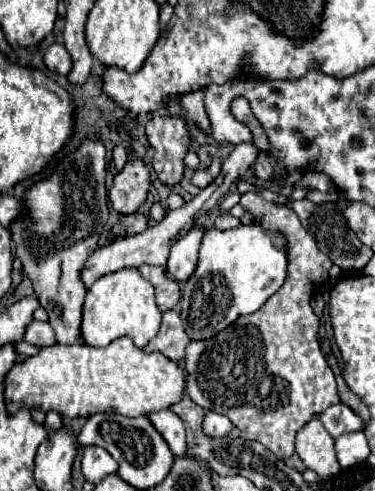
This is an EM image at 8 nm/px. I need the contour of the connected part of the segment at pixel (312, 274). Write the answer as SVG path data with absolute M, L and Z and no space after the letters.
M245 193L241 195L241 205L253 213L255 221L261 223L265 229L277 229L285 233L287 247L289 247L289 273L283 283L283 287L267 299L267 303L245 317L239 317L233 325L223 329L211 339L205 341L191 341L187 345L185 353L185 369L187 369L187 395L189 399L203 407L205 411L215 411L225 417L241 431L241 439L255 439L261 445L265 445L271 453L275 453L279 459L291 457L295 453L295 437L297 429L303 429L315 415L323 413L329 405L339 403L337 385L333 371L329 369L319 341L317 341L317 329L319 319L313 313L309 301L315 285L327 281L327 271L331 269L329 257L325 257L315 239L305 231L301 225L297 213L289 209L287 205L277 205L271 201L265 201L261 193Z

